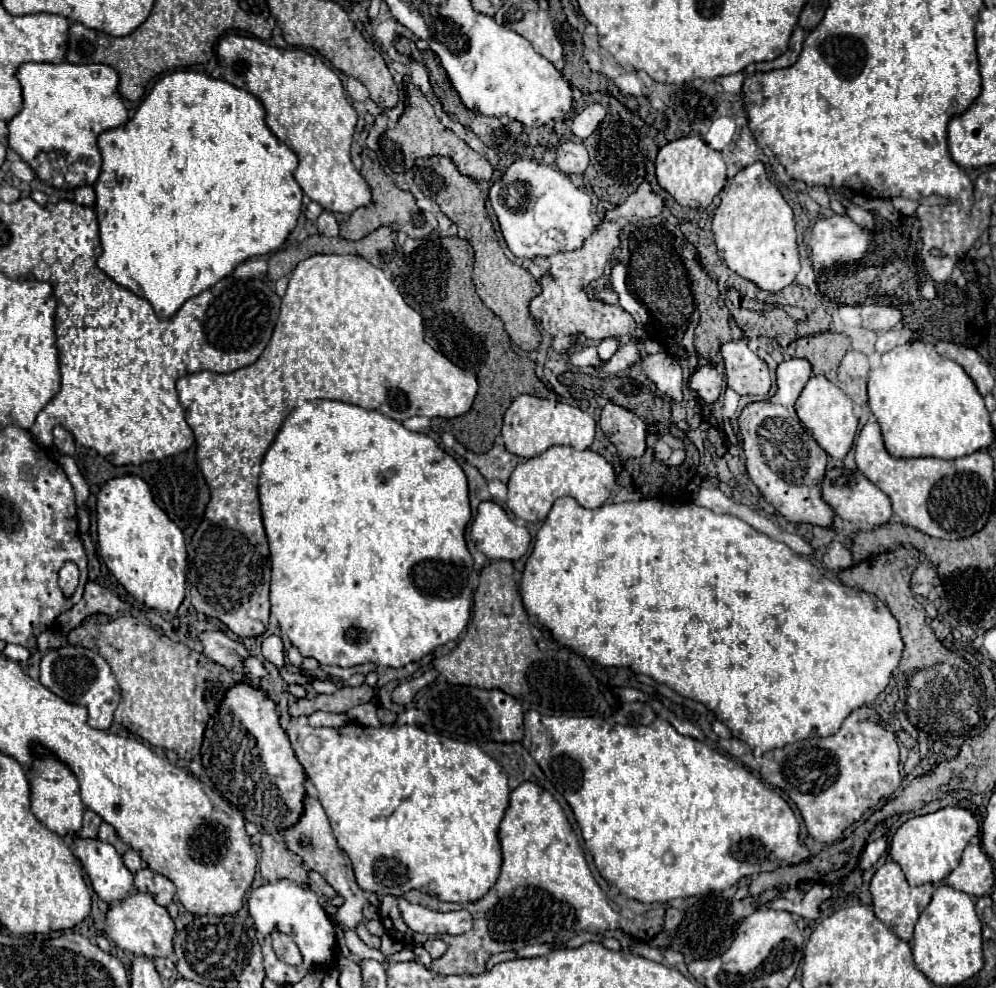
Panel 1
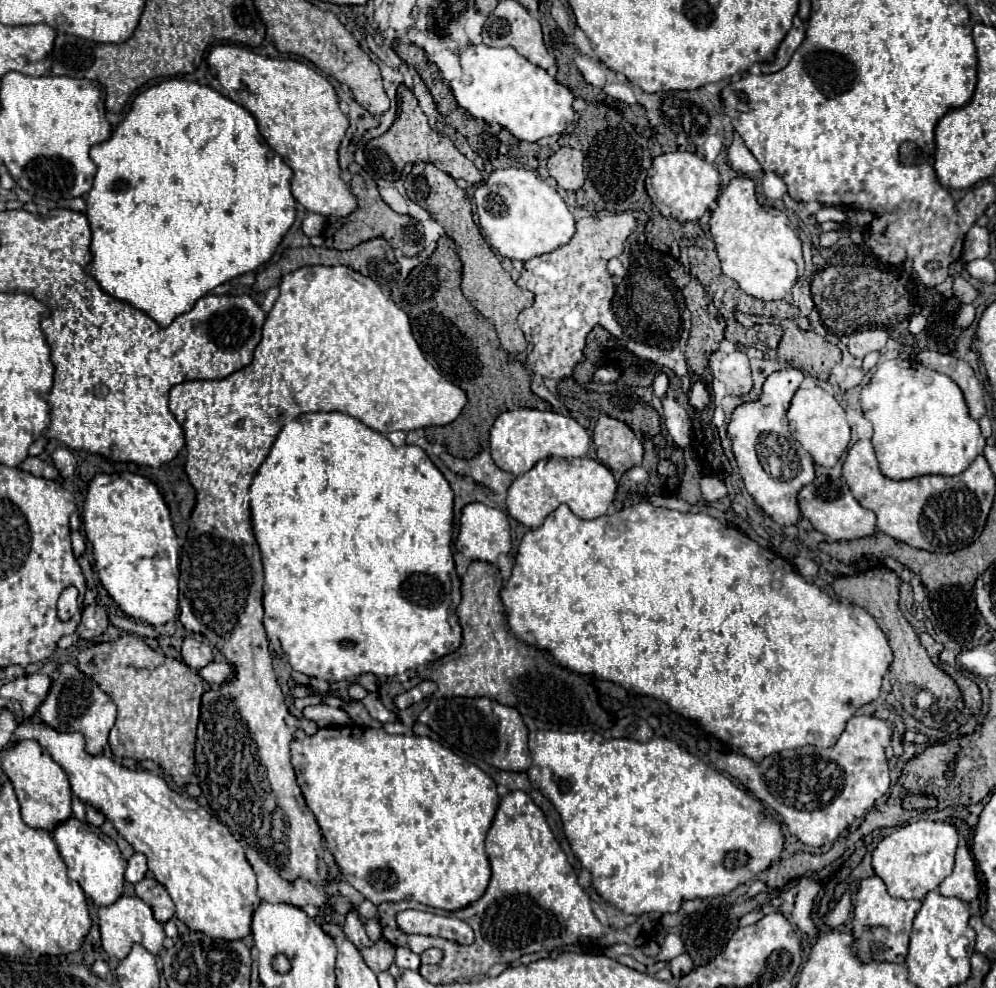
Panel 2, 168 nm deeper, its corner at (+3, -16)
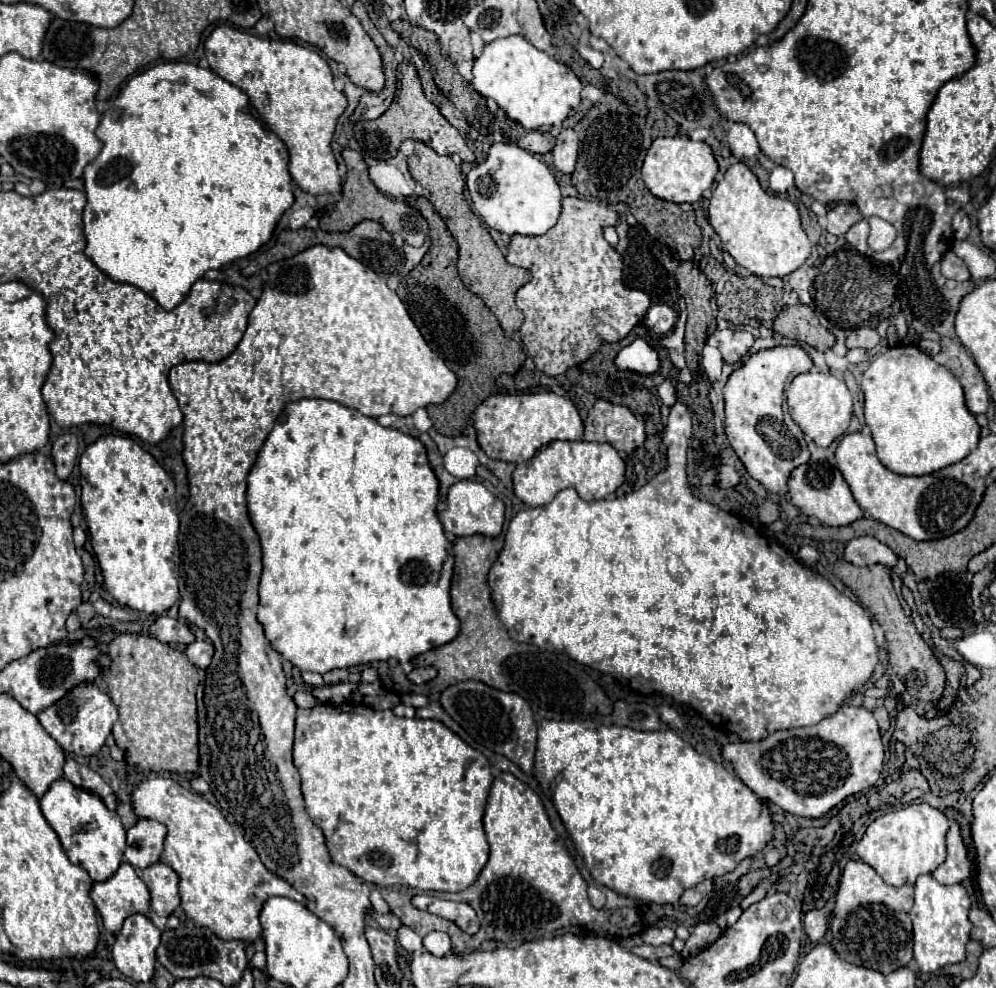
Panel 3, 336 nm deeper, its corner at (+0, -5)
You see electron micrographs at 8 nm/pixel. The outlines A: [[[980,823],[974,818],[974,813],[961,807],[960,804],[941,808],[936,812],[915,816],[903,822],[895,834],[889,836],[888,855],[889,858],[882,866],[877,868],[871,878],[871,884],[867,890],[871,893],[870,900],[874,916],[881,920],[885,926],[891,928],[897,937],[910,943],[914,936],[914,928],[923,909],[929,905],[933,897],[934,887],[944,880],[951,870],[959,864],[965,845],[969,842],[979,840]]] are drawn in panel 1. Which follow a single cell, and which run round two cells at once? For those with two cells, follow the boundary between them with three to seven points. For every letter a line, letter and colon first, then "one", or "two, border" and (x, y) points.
A: two, border (889, 858), (898, 865), (905, 879), (911, 885), (929, 882), (934, 886)

